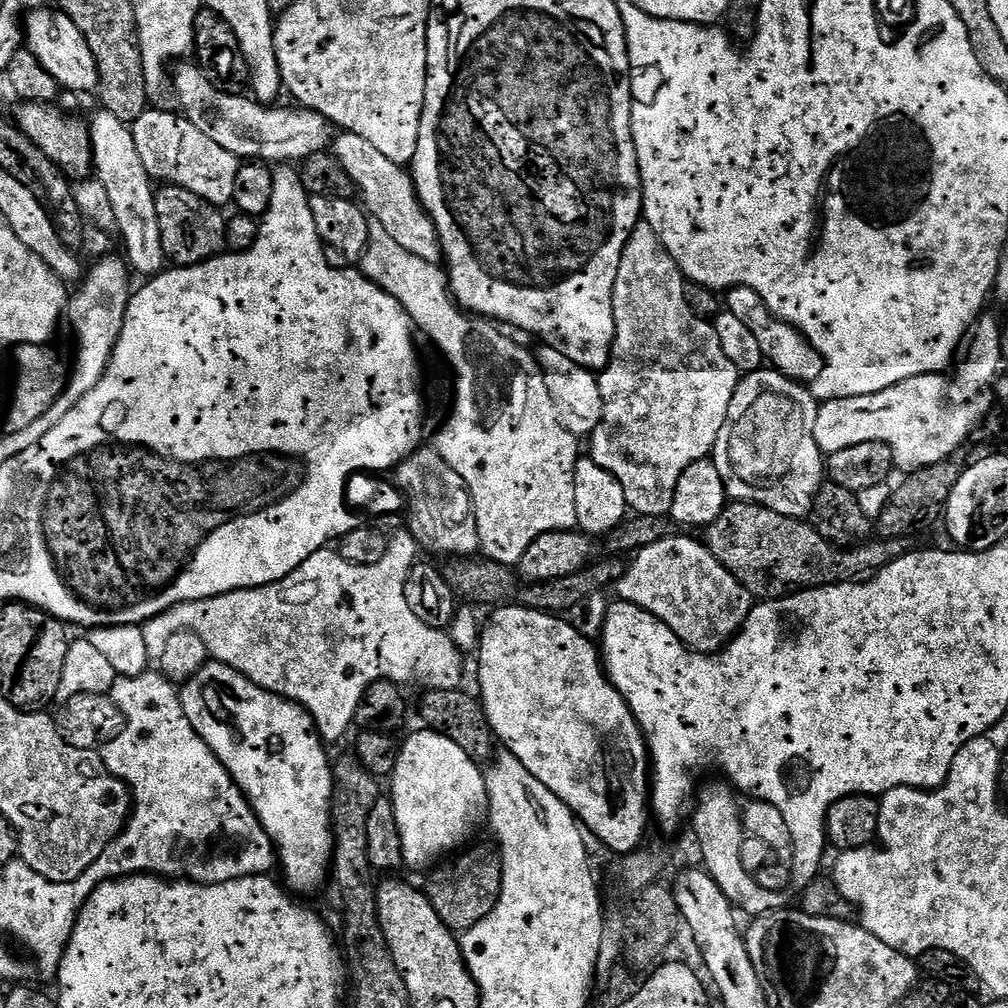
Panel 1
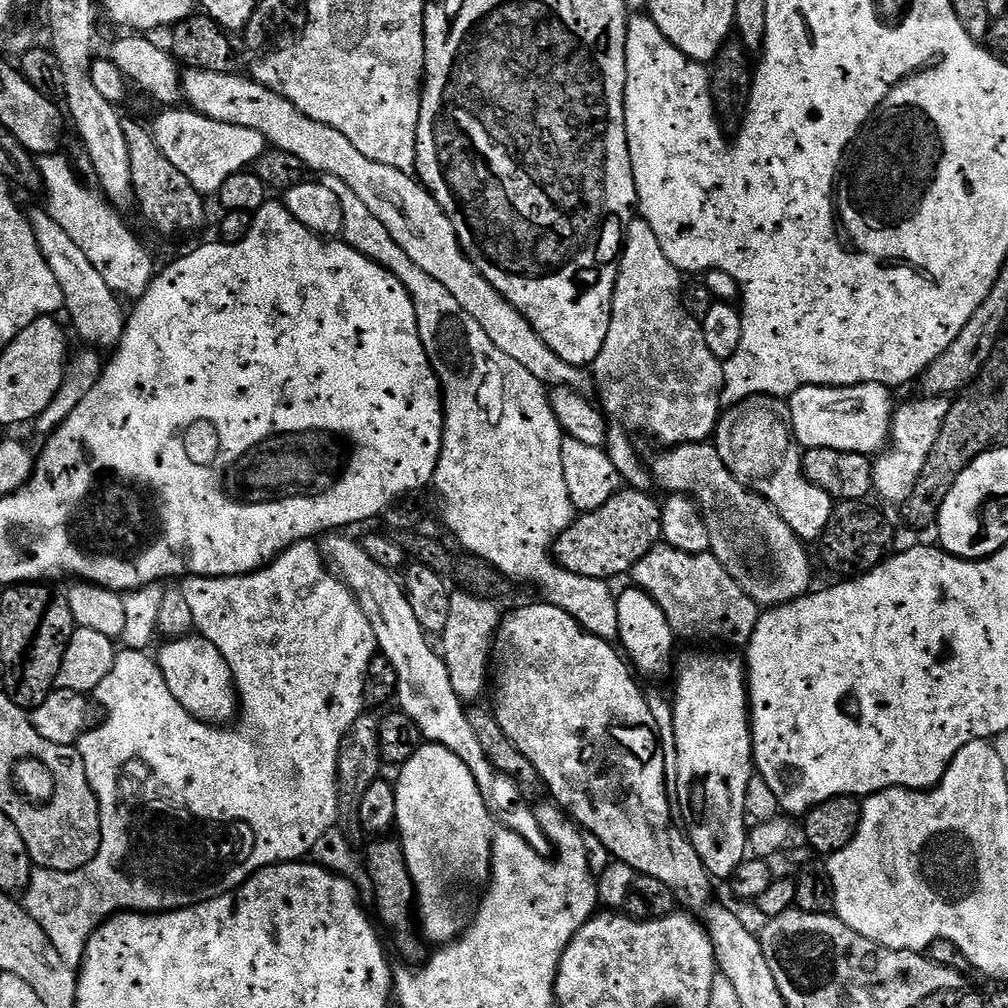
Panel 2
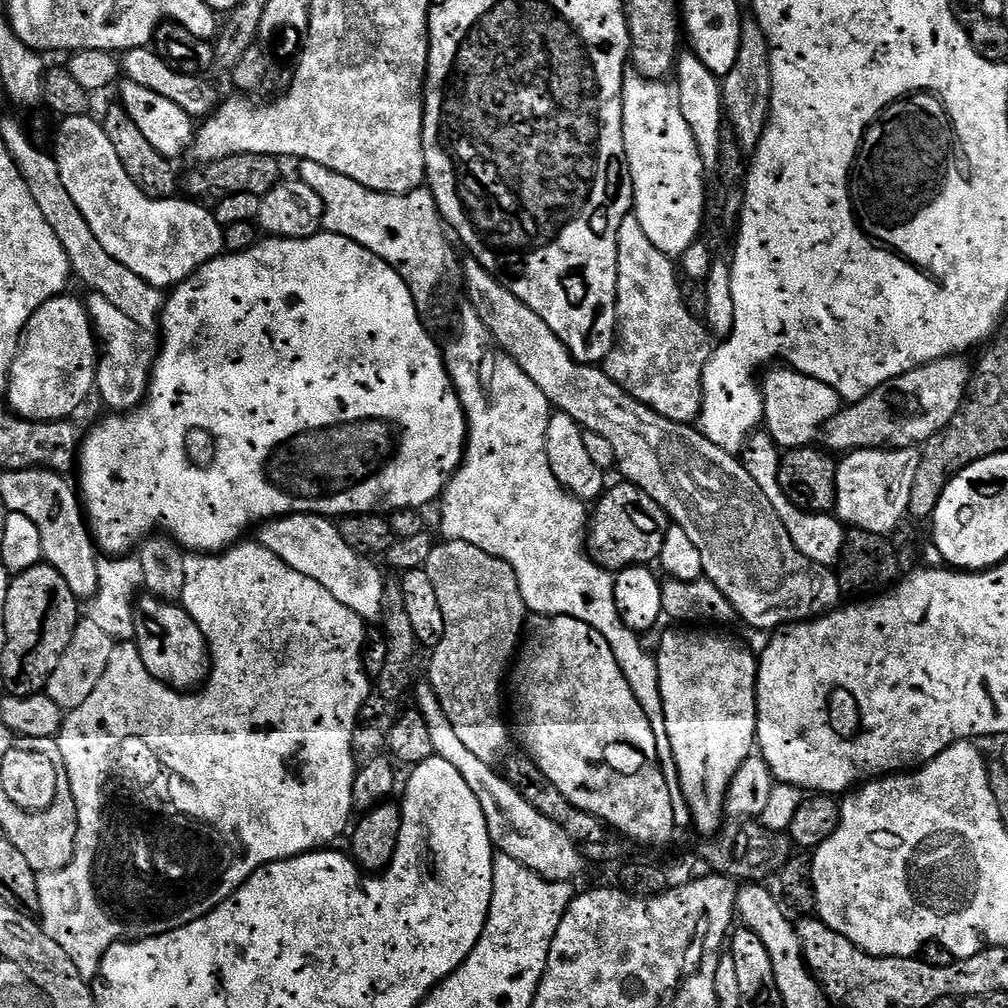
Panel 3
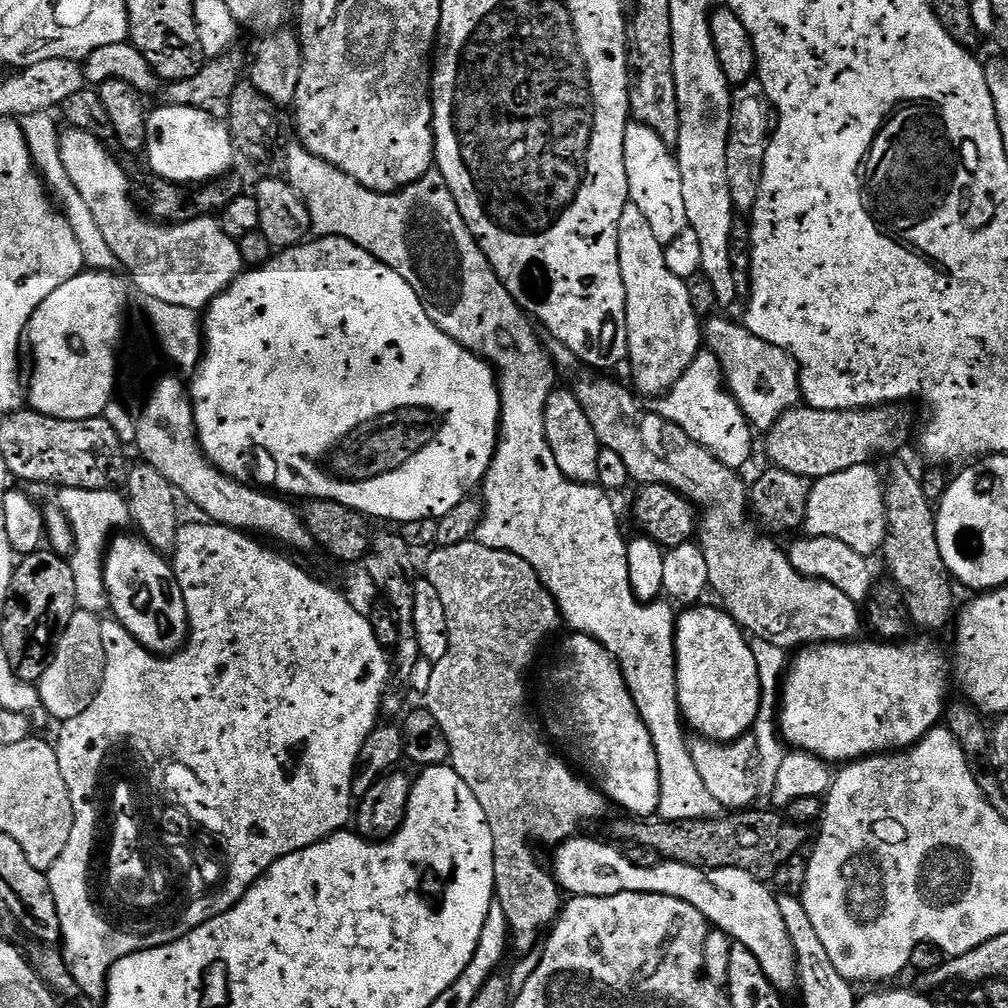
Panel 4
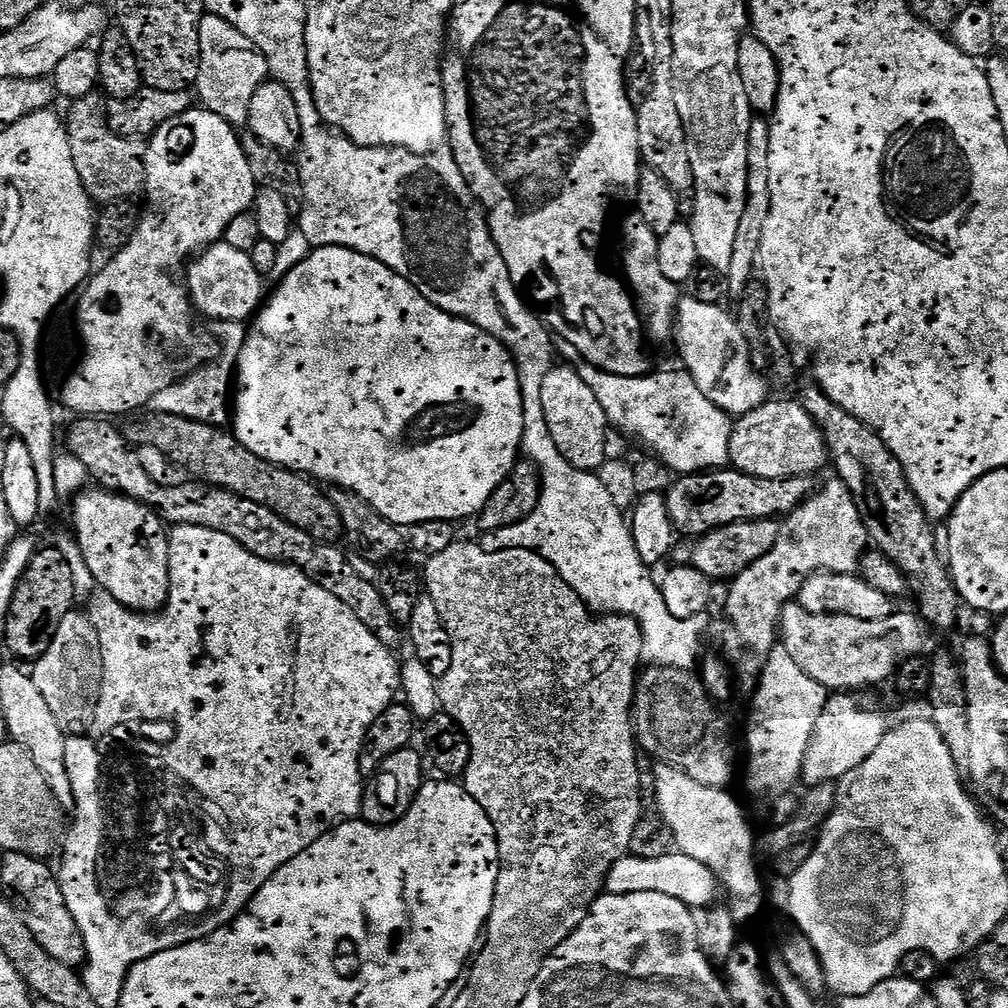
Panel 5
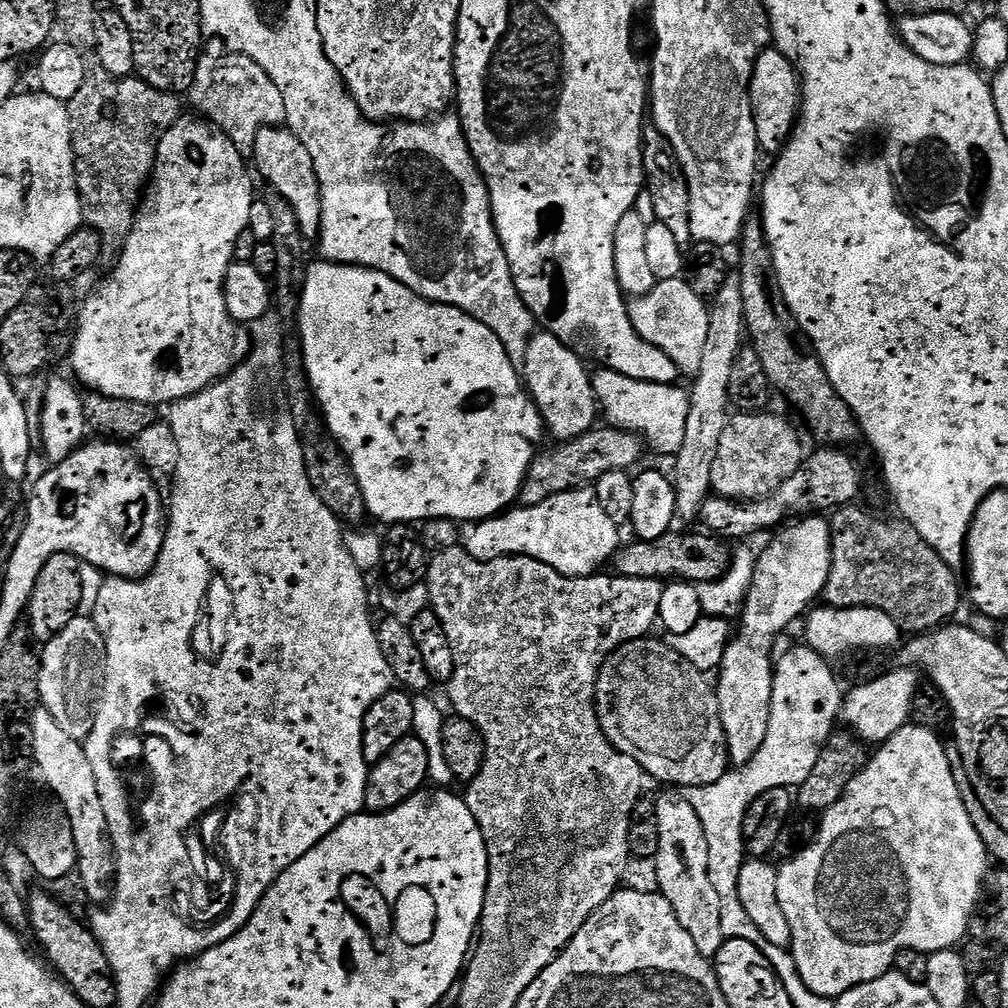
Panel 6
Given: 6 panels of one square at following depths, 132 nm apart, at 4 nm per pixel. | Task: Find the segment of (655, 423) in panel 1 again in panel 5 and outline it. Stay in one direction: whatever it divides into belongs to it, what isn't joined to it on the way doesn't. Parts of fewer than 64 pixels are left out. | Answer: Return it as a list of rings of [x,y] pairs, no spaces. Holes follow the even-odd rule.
[[[632,210],[620,228],[620,240],[624,243],[624,272],[622,271],[622,276],[634,297],[643,331],[649,341],[651,341],[650,339],[664,340],[667,336],[669,339],[676,326],[678,284],[666,278],[665,274],[662,274],[661,267],[658,266],[660,237],[654,230],[650,230],[650,222],[646,222],[646,218],[642,218],[639,211]]]

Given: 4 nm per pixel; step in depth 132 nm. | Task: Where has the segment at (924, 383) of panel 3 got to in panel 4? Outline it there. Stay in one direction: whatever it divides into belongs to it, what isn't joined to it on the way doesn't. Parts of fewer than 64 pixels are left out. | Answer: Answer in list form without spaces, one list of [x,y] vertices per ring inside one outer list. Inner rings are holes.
[[[807,406],[791,408],[774,426],[767,429],[764,448],[775,467],[790,470],[790,474],[798,474],[809,482],[826,478],[830,474],[838,474],[842,470],[850,470],[850,466],[872,464],[879,452],[896,452],[908,440],[908,416],[899,412],[896,406],[877,406],[874,408],[855,408],[854,410],[818,410]]]

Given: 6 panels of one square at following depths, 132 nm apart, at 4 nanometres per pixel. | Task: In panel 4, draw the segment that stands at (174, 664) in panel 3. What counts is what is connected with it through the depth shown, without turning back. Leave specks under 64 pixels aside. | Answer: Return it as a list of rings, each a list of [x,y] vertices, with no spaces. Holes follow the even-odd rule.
[[[116,534],[109,539],[104,557],[104,581],[108,595],[108,607],[111,615],[146,651],[155,652],[157,656],[171,656],[180,651],[188,639],[188,611],[186,598],[182,598],[182,586],[176,577],[176,569],[163,552],[155,552],[139,535],[120,536]]]

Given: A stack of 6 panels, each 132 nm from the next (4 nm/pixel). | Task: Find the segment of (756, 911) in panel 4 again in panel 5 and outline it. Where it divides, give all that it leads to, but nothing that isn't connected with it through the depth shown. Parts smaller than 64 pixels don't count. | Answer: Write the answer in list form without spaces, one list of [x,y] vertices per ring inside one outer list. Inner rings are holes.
[[[679,850],[669,851],[658,858],[640,858],[626,855],[614,862],[606,877],[606,888],[613,896],[622,894],[666,894],[669,898],[678,898],[678,902],[688,905],[692,910],[715,905],[718,885],[716,875],[702,862],[685,856]]]

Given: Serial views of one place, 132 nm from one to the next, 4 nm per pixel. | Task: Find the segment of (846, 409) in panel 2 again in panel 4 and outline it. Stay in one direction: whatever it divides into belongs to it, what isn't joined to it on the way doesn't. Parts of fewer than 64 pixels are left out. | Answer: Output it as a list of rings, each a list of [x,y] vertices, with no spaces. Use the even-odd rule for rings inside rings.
[[[709,319],[702,328],[707,351],[713,352],[718,358],[724,383],[753,429],[772,428],[774,422],[782,418],[782,414],[801,403],[800,373],[797,365],[788,353],[758,338],[743,323],[731,324],[728,320],[716,319]]]

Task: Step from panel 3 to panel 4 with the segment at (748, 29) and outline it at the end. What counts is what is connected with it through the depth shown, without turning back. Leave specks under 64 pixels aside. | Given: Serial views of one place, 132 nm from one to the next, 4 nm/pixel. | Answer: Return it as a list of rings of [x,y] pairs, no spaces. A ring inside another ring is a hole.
[[[759,78],[746,80],[732,89],[732,113],[730,114],[730,134],[726,142],[726,182],[730,182],[732,207],[737,213],[751,213],[756,205],[762,182],[764,159],[770,139],[770,105],[764,83]]]

